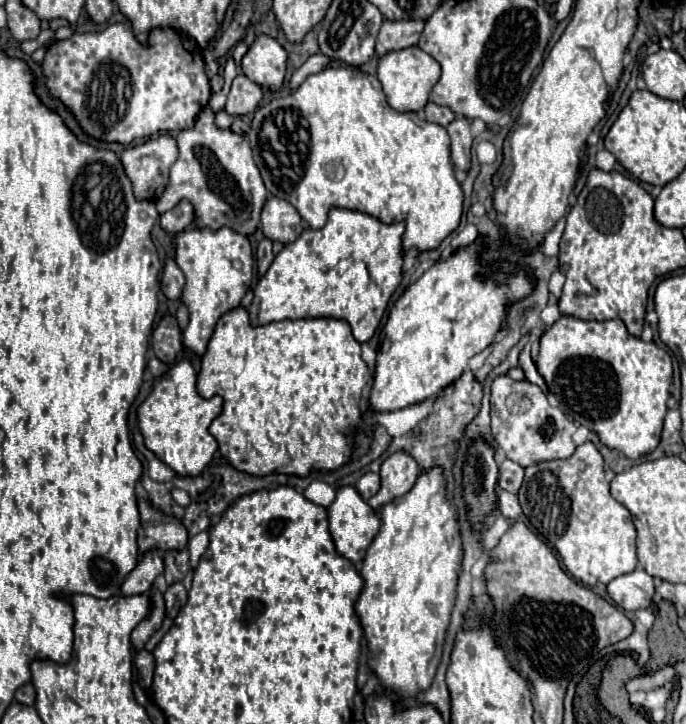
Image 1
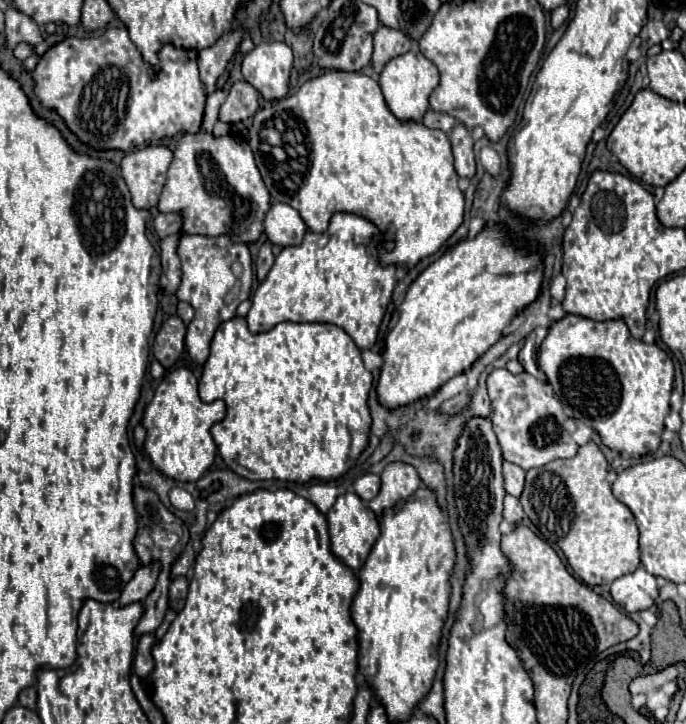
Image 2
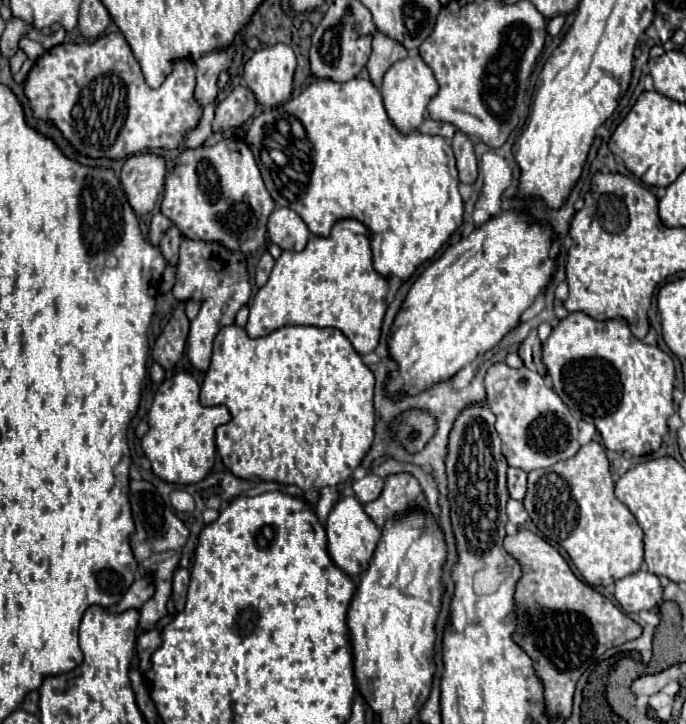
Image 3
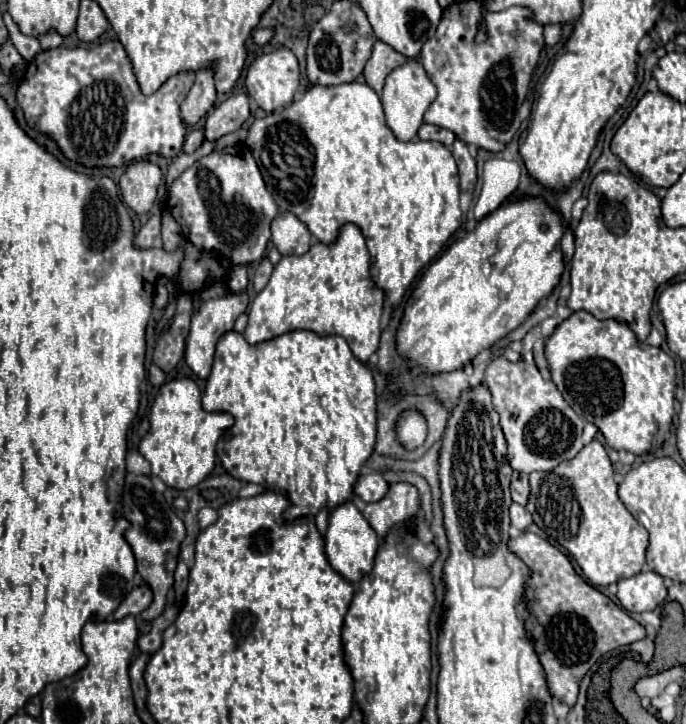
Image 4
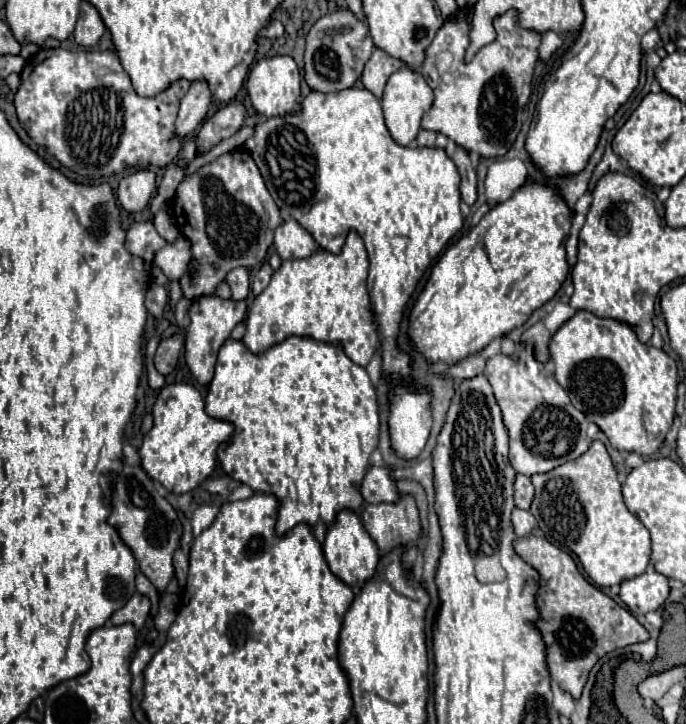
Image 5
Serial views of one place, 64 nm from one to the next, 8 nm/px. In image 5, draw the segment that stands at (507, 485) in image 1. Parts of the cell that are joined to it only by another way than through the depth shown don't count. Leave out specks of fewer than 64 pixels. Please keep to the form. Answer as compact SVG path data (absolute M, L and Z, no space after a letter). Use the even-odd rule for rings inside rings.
M518 474L516 476L516 484L514 484L514 500L516 500L516 506L518 508L524 508L524 510L530 510L532 498L534 498L534 488L532 488L530 478Z

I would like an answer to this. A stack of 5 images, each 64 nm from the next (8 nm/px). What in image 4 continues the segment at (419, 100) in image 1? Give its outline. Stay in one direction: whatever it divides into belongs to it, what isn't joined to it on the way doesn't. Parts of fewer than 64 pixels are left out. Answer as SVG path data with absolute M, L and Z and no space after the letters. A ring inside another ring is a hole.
M408 60L406 64L402 64L400 68L396 68L388 74L380 100L384 106L384 114L386 114L386 124L400 142L408 142L408 140L416 138L416 132L422 126L422 116L434 98L436 98L436 88L428 80L428 76L418 60Z

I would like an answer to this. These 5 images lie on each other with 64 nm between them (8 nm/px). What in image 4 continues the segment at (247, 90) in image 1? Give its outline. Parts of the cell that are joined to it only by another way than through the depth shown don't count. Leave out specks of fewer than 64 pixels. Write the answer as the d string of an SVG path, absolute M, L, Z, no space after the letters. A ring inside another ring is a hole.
M246 94L228 96L218 108L210 110L204 122L204 138L216 142L218 138L238 130L250 116L250 104Z

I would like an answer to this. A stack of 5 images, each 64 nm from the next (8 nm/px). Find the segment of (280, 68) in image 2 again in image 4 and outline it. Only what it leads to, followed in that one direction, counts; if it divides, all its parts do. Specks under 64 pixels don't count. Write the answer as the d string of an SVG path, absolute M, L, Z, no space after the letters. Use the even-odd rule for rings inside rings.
M288 48L258 56L246 72L248 96L268 114L292 104L300 84L298 60Z

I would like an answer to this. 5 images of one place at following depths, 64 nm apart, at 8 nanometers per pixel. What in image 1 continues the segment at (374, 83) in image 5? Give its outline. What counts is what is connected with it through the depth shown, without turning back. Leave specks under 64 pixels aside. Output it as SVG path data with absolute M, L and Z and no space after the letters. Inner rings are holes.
M384 20L380 34L376 38L376 56L382 58L388 52L404 50L404 48L418 44L422 28L424 28L424 22L414 22L414 20L390 22L390 20Z

